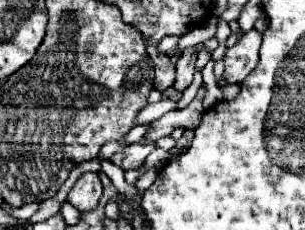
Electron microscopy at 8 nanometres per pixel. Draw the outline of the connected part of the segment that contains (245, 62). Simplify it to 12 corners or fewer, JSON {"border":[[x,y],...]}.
{"border":[[249,30],[225,52],[225,78],[243,82],[257,66],[263,34]]}

